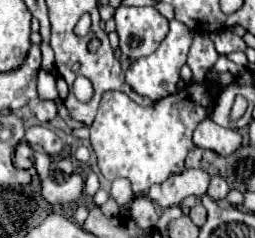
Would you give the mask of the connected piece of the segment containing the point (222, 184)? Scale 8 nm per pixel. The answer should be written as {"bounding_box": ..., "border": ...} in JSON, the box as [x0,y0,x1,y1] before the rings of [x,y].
{"bounding_box":[208,175,230,201],"border":[[[214,175],[212,179],[210,179],[210,187],[208,187],[208,197],[212,197],[214,201],[220,201],[220,199],[226,199],[226,195],[228,195],[228,191],[230,191],[230,187],[228,187],[228,183],[220,177],[220,175]]]}

